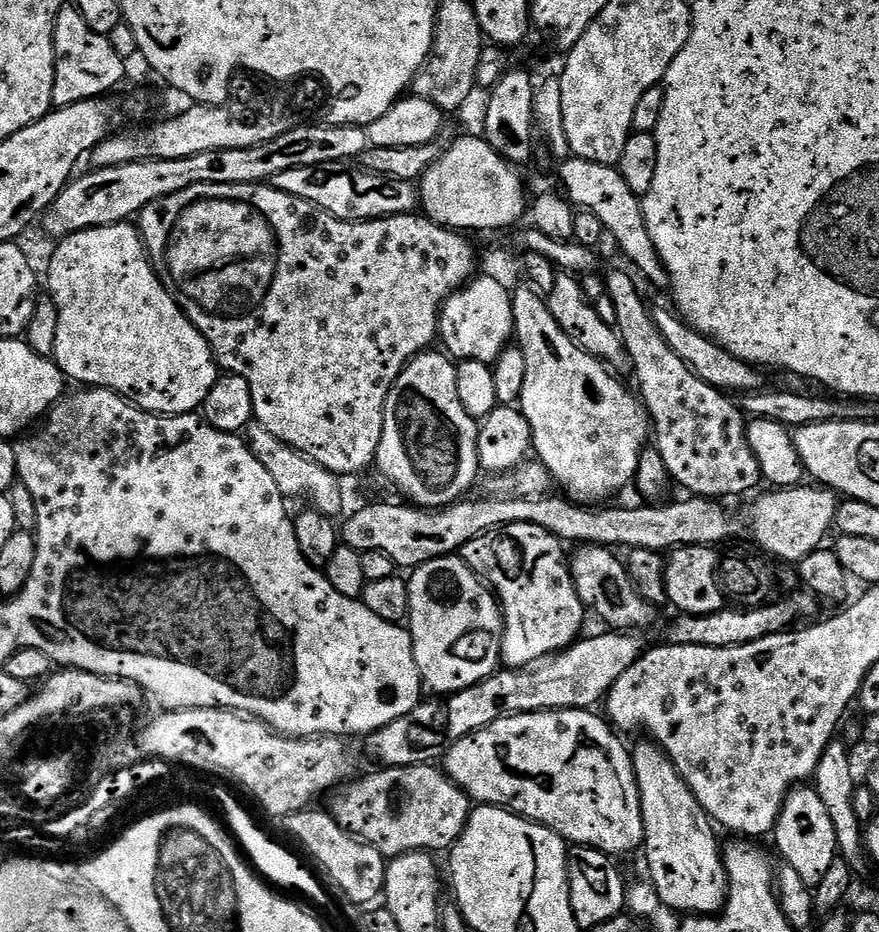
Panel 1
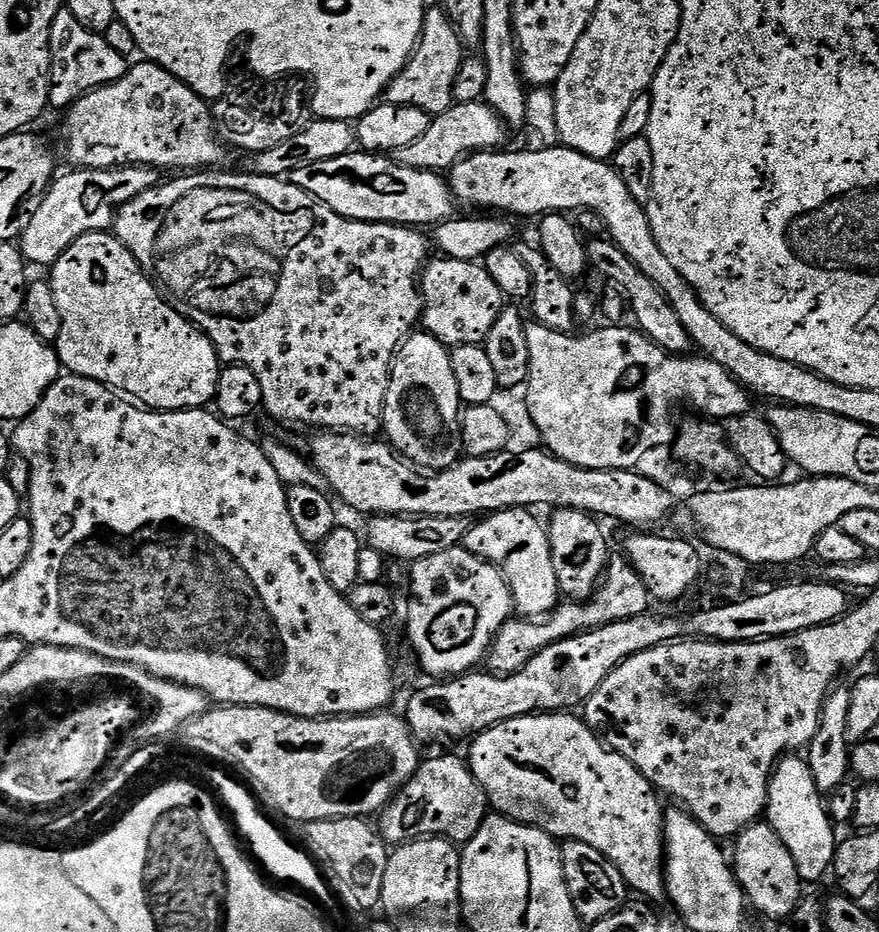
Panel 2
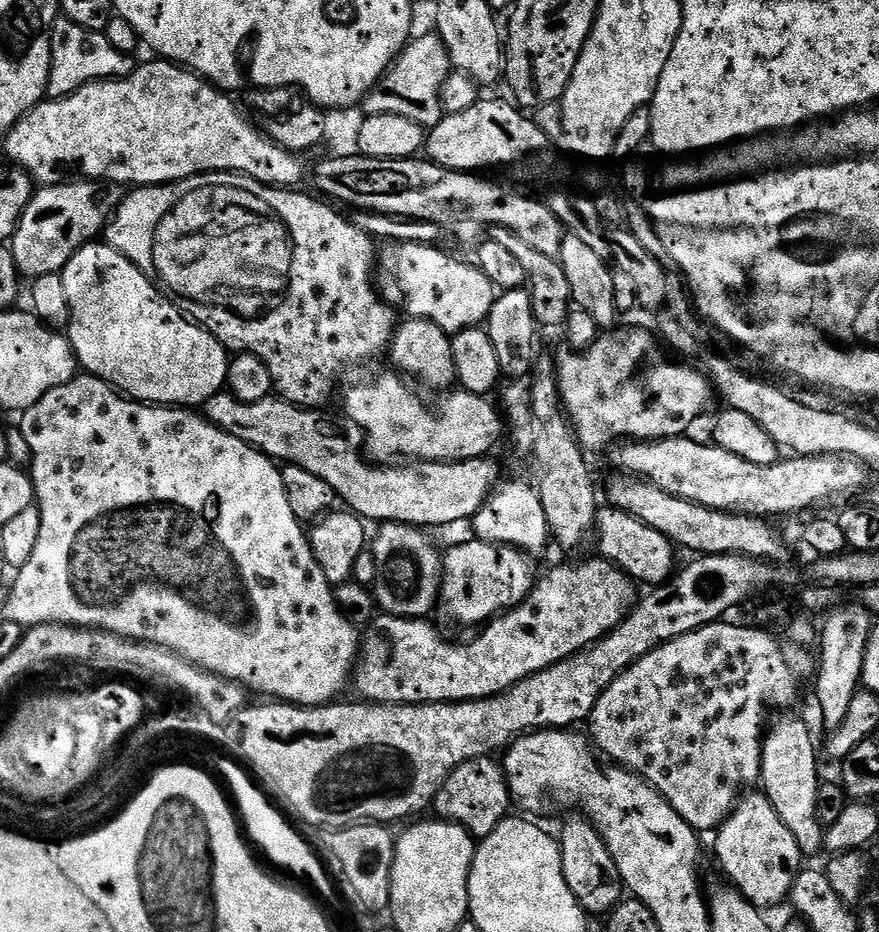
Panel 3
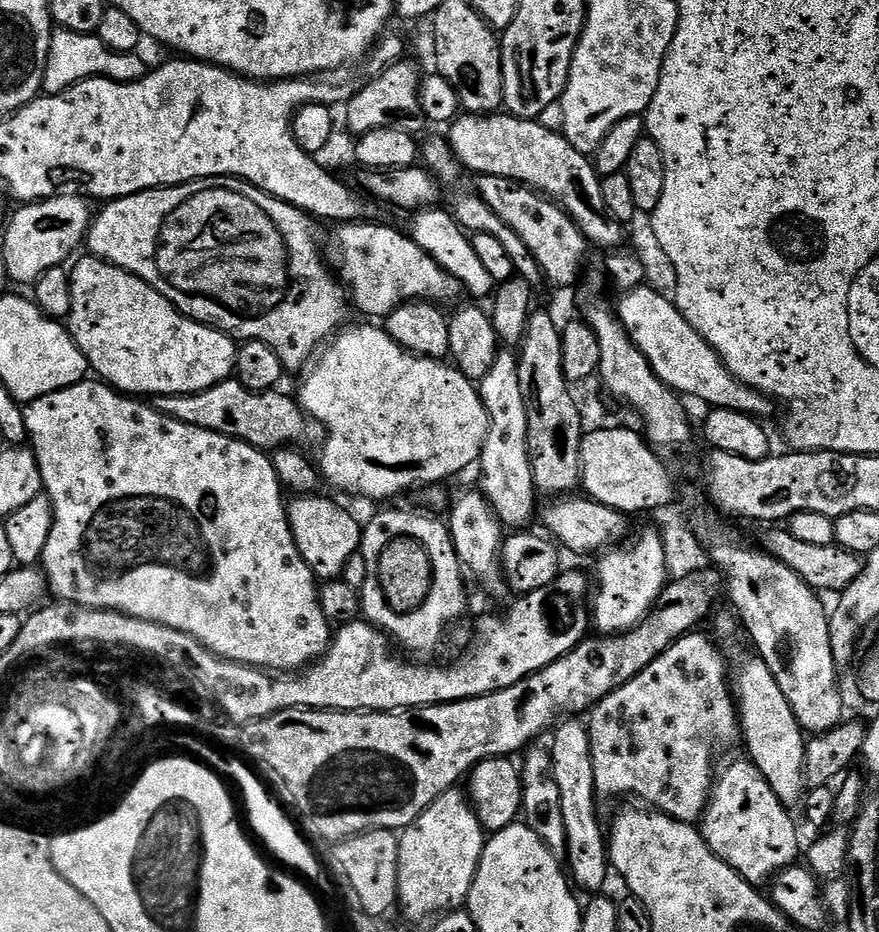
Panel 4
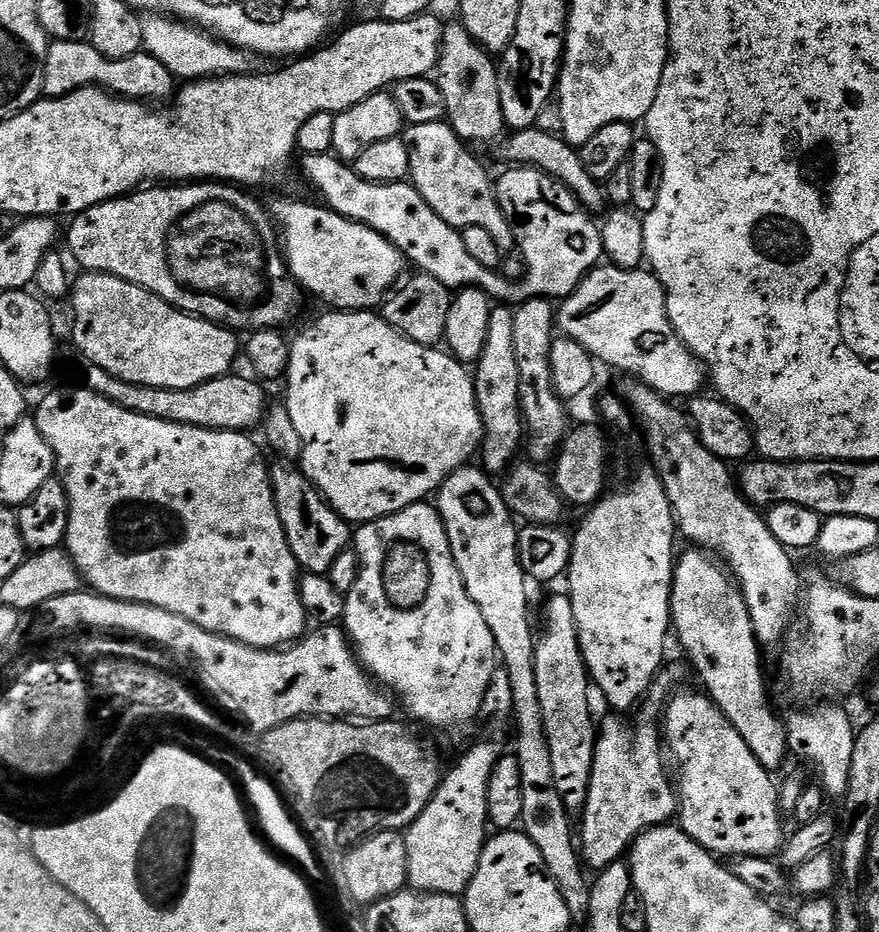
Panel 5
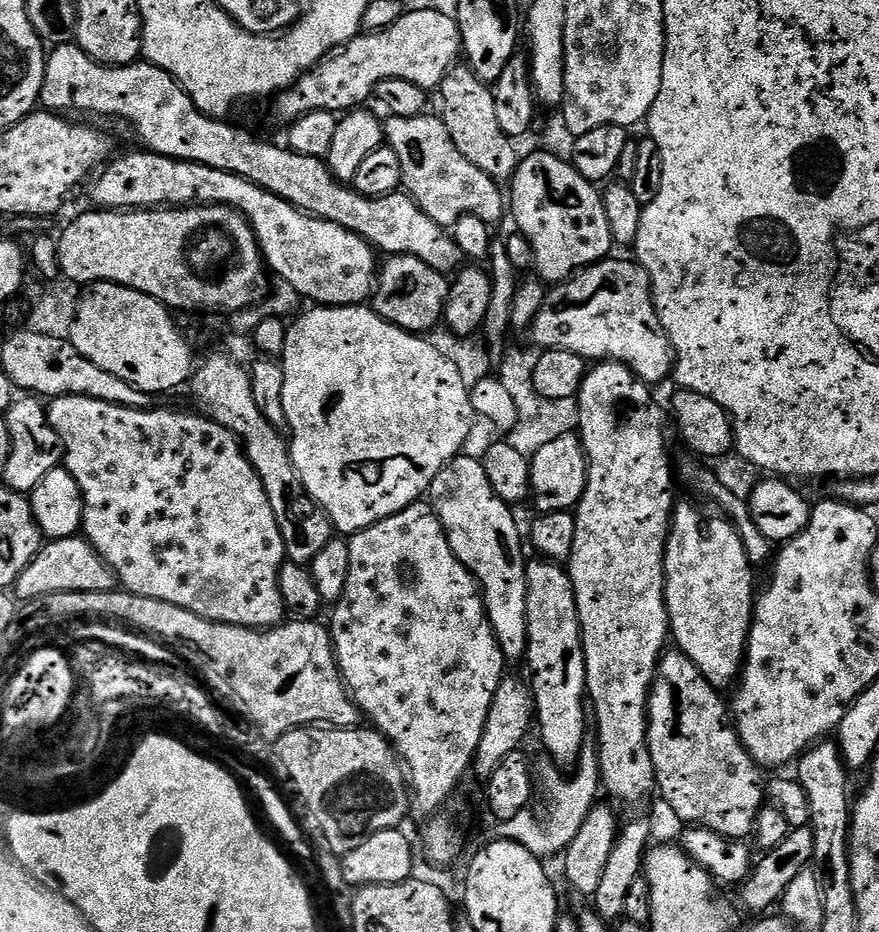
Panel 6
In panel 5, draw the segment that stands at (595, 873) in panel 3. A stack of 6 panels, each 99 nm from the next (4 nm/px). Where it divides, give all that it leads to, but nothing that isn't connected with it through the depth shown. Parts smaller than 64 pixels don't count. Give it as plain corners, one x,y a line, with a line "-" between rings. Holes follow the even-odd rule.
566,594
552,596
544,608
544,633
539,633
534,654
534,678
538,686
538,702
542,706
542,718
546,730
546,742
550,746
550,763
554,770
554,786
558,786
558,794
562,794
562,802
569,813
583,813
584,803
588,797
592,763
596,753
597,721
592,721
592,704
588,701
590,677
584,664
584,655
578,642
578,630
574,622
574,606
572,599

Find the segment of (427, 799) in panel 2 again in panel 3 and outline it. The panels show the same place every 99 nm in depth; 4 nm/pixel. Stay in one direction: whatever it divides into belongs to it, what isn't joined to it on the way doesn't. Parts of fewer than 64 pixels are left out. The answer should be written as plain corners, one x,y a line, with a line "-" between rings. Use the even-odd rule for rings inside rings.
481,758
462,762
446,778
444,785
438,790
434,801
435,815
442,820
450,820
462,827
473,836
483,838
509,819
508,807
513,807
514,801
508,790
508,780
504,771
495,759

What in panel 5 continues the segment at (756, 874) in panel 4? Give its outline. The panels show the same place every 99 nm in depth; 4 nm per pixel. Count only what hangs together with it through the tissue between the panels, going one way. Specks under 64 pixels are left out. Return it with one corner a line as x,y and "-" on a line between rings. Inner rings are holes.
700,690
679,692
671,697
662,716
662,744
670,753
671,763
672,760
676,763
674,776
678,781
679,827
684,829
691,840
701,844
717,858
775,857
786,840
786,831
780,825
780,796
772,781
773,773
763,768
758,758
754,758
750,746
746,746
746,738
734,730
732,723
707,694

